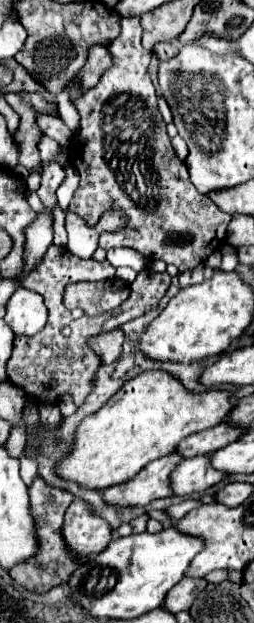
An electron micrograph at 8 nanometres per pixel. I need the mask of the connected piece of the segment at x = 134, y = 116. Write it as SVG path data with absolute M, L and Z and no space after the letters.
M139 16L121 18L121 34L111 42L109 54L113 60L111 68L103 72L99 84L91 88L91 92L75 100L75 106L81 114L81 128L69 146L69 154L75 170L81 174L81 184L73 194L68 209L81 216L87 226L95 226L105 210L119 206L129 214L129 226L115 234L101 234L99 246L103 250L127 246L141 252L147 260L165 260L167 264L175 264L181 272L191 270L203 264L209 254L223 244L225 228L231 216L219 210L207 196L199 196L199 192L191 188L191 180L187 180L187 168L171 148L167 124L157 110L157 94L147 72L151 52L141 46Z

